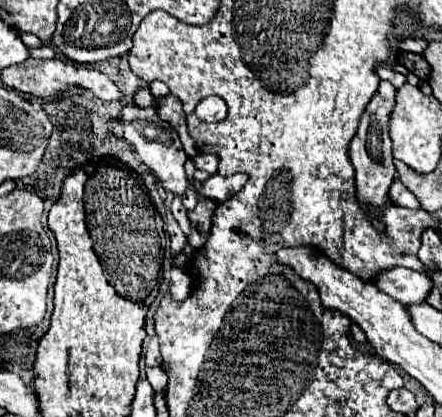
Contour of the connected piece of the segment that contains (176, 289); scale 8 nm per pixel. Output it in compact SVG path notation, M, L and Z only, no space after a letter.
M174 267L172 269L172 277L170 277L170 297L180 303L186 301L186 295L190 295L190 287L192 287L192 277L186 269Z

